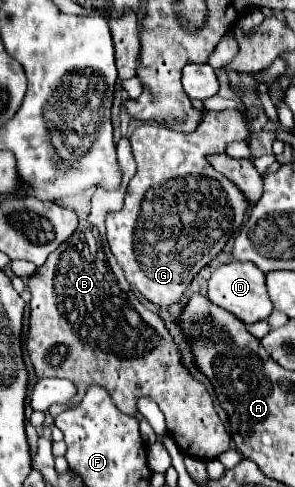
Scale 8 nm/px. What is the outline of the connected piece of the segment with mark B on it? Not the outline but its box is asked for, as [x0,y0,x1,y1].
[27,138,231,460]

